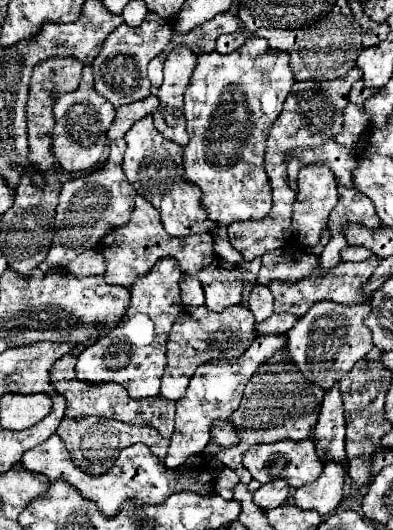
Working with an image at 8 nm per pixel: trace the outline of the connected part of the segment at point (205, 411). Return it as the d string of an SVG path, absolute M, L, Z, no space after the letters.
M283 334L275 336L257 336L255 342L239 356L239 358L217 358L215 362L207 362L199 366L189 382L189 388L181 400L177 400L177 416L175 416L175 432L171 436L171 444L167 450L165 466L177 470L187 462L189 456L199 454L203 446L209 442L209 428L213 420L227 420L235 408L239 408L245 384L253 376L259 364L263 364L269 356L285 346L287 338Z

